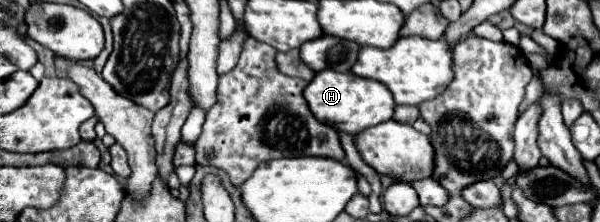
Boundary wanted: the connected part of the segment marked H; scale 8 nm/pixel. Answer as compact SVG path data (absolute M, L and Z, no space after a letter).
M333 69L319 71L313 77L313 81L305 89L305 99L309 103L309 109L321 123L343 129L351 135L367 129L367 127L379 125L383 121L389 121L393 117L393 109L395 109L395 99L391 95L391 91L385 85L381 85L379 81L371 81L371 79L359 77L355 73L339 73Z

